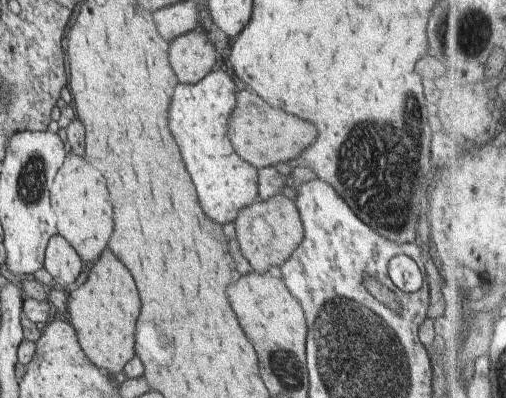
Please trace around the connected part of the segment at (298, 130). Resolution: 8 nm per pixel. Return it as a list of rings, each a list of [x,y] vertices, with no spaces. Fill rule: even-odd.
[[[249,90],[237,92],[237,104],[229,116],[227,126],[229,126],[229,138],[235,152],[245,162],[257,168],[265,168],[271,164],[275,166],[277,162],[287,162],[297,158],[301,154],[301,148],[309,146],[309,142],[313,142],[315,138],[313,124],[293,114],[287,114],[283,110],[275,110],[273,106],[269,106]]]

